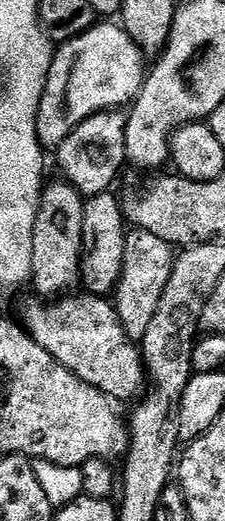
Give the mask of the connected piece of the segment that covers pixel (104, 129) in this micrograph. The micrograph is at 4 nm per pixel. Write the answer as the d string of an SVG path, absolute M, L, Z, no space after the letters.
M120 110L101 111L87 117L55 150L57 163L65 174L62 175L64 182L71 184L81 196L98 195L110 190L121 166L126 166L125 121L126 116Z

